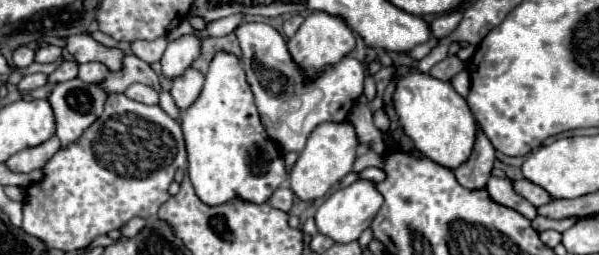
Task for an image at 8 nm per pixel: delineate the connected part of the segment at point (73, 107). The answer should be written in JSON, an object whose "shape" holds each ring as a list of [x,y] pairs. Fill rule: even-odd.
{"shape":[[[71,79],[71,81],[55,85],[55,89],[49,97],[49,103],[51,103],[55,119],[57,119],[57,137],[61,139],[61,147],[77,141],[81,137],[81,133],[89,125],[93,125],[93,121],[97,121],[97,117],[103,113],[105,101],[107,101],[107,93],[99,85],[89,85],[81,79]]]}

